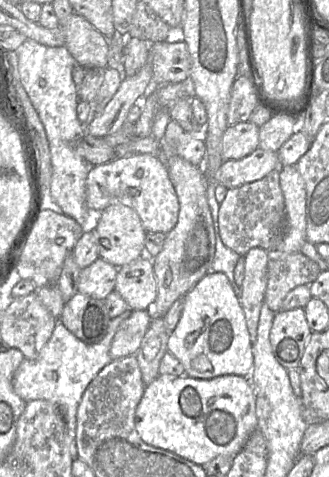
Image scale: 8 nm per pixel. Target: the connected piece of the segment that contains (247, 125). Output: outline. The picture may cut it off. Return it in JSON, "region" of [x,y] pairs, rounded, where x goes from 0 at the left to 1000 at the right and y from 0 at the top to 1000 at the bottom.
{"region":[[[751,254],[690,266],[675,287],[675,333],[733,333],[787,306],[787,273],[778,260]]]}

